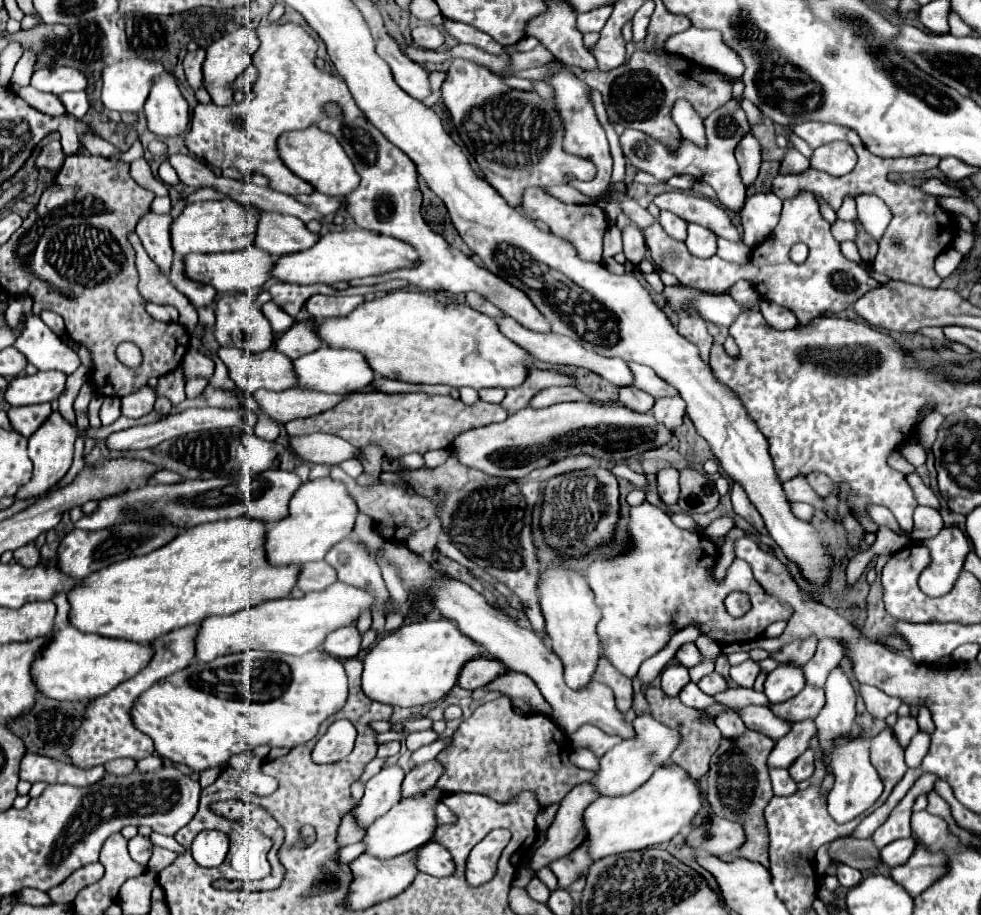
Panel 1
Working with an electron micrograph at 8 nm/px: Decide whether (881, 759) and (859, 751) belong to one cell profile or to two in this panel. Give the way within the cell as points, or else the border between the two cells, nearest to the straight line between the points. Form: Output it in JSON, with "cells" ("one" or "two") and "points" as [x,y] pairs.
{"cells":"two","points":[[868,741],[871,764],[881,777],[884,786],[883,793],[875,802],[873,809]]}

